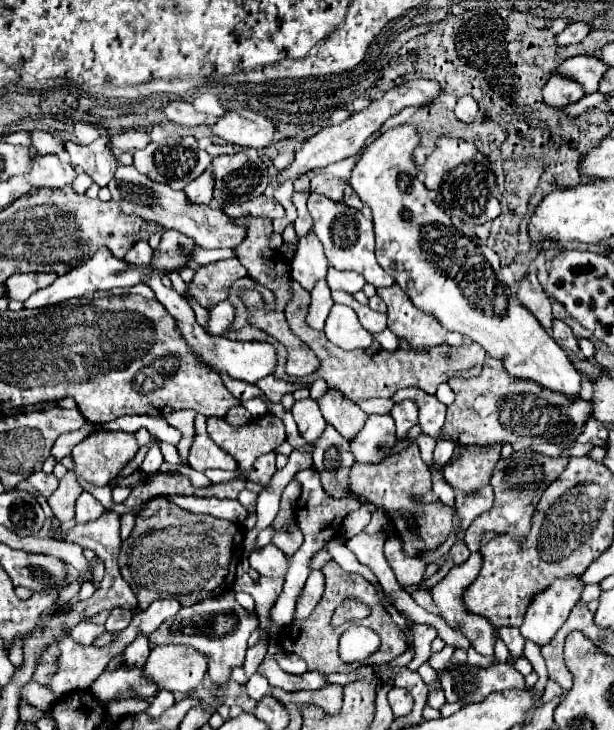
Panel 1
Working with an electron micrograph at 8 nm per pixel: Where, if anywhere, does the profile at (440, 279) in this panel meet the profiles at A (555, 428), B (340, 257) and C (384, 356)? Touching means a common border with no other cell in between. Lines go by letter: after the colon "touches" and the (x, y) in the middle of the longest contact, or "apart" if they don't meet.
A: touches (531, 379)
B: touches (375, 254)
C: touches (481, 347)

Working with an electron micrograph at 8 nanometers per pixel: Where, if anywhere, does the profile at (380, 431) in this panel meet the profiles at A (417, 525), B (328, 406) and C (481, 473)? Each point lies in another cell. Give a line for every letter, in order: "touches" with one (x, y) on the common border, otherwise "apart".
A: touches (372, 463)
B: touches (360, 429)
C: apart

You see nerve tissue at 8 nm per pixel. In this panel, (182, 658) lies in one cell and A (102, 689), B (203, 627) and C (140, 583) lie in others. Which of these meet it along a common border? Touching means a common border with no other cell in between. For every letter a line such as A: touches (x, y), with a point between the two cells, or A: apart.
A: touches (149, 678)
B: touches (191, 647)
C: apart

